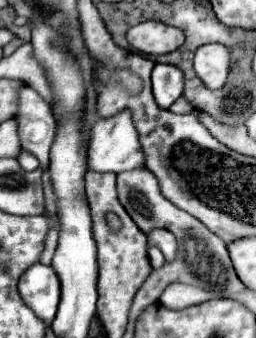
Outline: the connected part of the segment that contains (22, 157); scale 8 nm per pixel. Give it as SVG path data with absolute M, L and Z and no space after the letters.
M20 150L20 154L16 156L18 158L18 162L20 162L20 166L24 168L24 170L36 170L40 164L38 164L38 158L34 156L34 154L30 154L30 152L26 152L26 150Z

